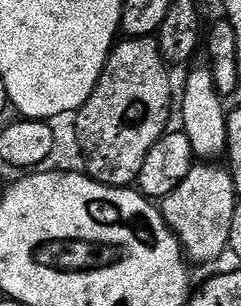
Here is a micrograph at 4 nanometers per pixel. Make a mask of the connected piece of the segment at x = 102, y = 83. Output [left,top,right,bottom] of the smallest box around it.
[75,36,173,188]

